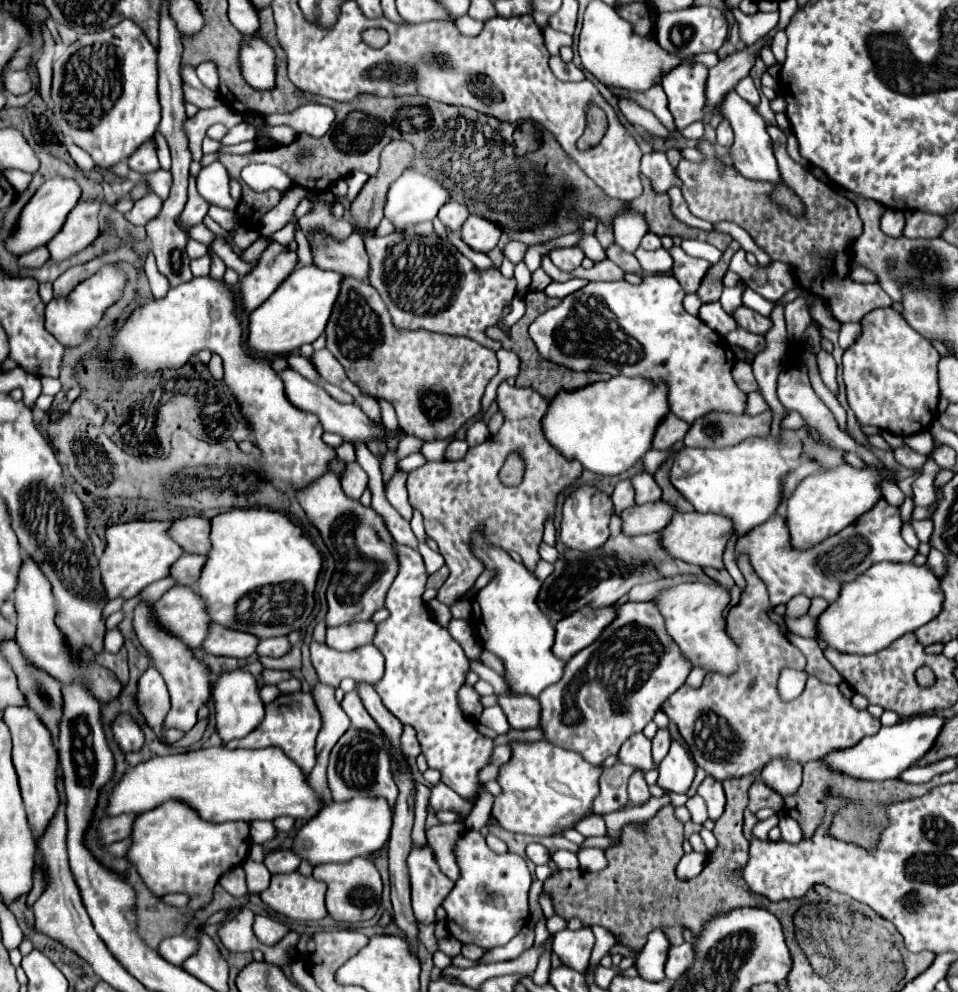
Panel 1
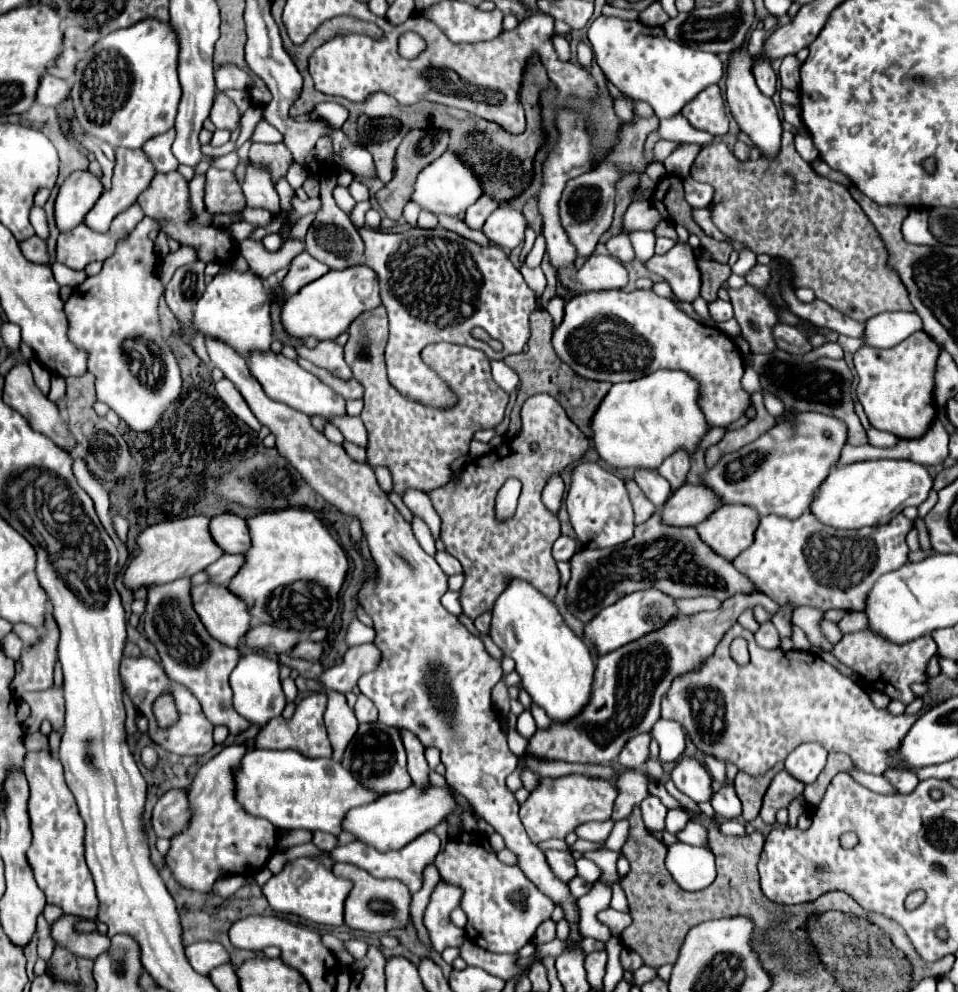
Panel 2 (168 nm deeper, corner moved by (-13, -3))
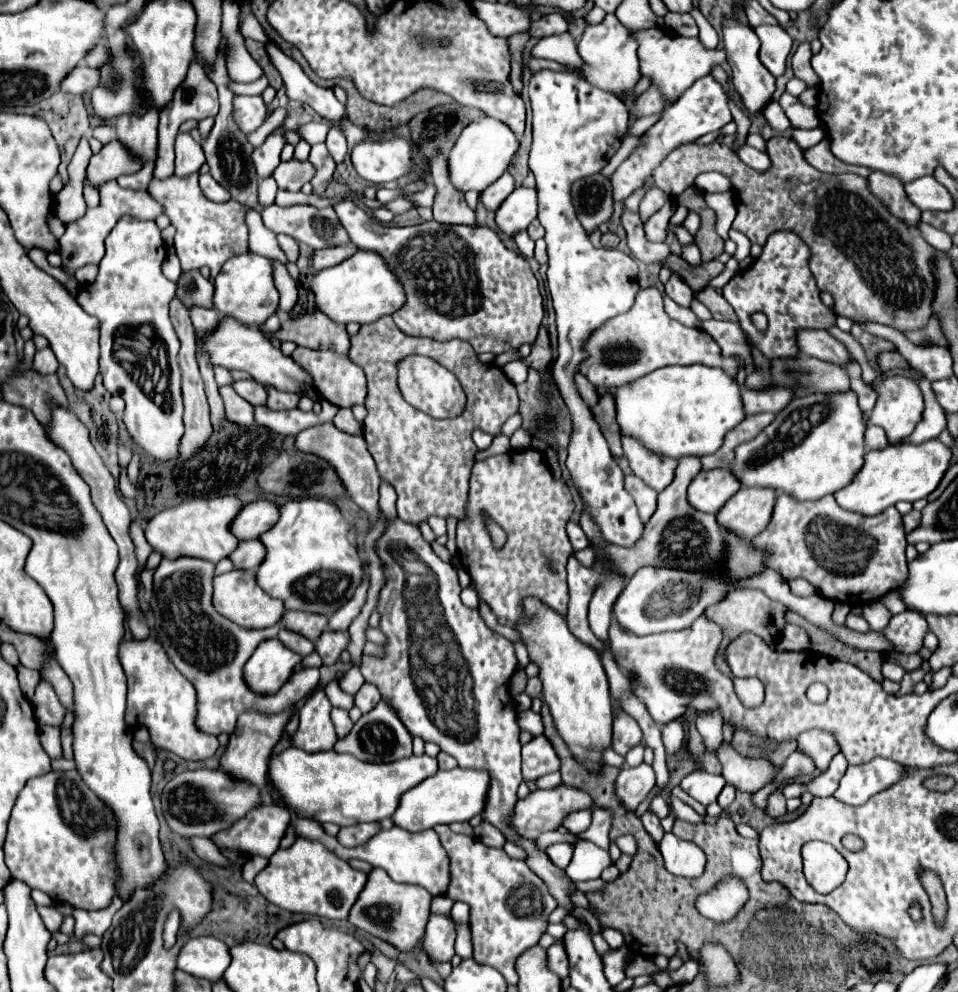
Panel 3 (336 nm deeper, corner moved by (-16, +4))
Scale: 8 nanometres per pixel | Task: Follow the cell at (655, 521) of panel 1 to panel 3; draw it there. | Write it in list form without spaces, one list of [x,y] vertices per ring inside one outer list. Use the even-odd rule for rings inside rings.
[[[730,469],[700,471],[688,487],[688,501],[694,509],[716,515],[740,487],[742,483]]]

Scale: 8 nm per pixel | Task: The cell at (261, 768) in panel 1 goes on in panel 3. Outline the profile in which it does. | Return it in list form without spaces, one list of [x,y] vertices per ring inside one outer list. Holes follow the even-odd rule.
[[[290,747],[280,755],[272,755],[268,777],[272,785],[284,793],[292,809],[304,809],[304,813],[312,813],[320,823],[330,821],[346,827],[392,817],[400,797],[436,771],[438,761],[428,755],[412,755],[392,763],[364,763],[352,755],[334,751],[306,753],[298,747]]]

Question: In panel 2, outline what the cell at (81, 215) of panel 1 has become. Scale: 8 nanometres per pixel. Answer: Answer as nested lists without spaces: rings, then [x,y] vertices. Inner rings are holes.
[[[117,148],[117,162],[115,162],[115,174],[113,174],[113,184],[109,192],[103,192],[101,198],[95,202],[95,206],[89,210],[89,214],[85,216],[83,224],[95,232],[107,232],[111,226],[113,216],[117,216],[119,212],[123,212],[125,208],[129,208],[139,194],[149,186],[149,180],[153,178],[155,170],[149,164],[149,160],[145,160],[143,150],[139,152],[127,152],[127,148]]]

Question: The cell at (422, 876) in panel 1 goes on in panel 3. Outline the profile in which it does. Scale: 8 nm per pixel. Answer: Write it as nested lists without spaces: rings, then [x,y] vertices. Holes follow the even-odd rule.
[[[432,913],[422,941],[422,951],[434,963],[450,961],[454,957],[454,939],[456,939],[456,931],[452,919]]]

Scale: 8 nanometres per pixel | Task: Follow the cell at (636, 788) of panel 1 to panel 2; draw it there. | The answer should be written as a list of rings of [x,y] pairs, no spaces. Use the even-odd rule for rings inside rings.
[[[649,794],[643,802],[641,802],[641,812],[643,812],[643,822],[647,826],[647,830],[663,830],[665,828],[665,814],[667,814],[667,808],[663,806],[663,802]]]

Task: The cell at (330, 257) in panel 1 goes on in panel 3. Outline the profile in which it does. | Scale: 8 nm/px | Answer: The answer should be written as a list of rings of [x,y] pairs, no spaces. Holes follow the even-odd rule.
[[[270,205],[262,211],[264,225],[274,233],[284,233],[312,249],[326,249],[348,243],[348,233],[340,229],[332,207],[316,209],[308,205],[278,207]]]

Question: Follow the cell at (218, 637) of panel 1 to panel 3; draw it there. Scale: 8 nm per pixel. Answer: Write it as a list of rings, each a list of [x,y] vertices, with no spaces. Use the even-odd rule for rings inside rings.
[[[286,611],[280,625],[288,625],[294,633],[300,633],[312,641],[320,637],[320,633],[328,627],[328,619],[324,615],[304,613],[304,611]]]

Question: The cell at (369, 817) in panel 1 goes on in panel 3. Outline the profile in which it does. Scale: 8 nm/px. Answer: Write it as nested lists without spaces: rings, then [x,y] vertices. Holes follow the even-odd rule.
[[[450,769],[450,771],[438,771],[436,775],[424,779],[420,785],[410,789],[400,799],[400,807],[392,815],[394,823],[406,831],[418,831],[418,829],[432,829],[440,823],[454,823],[454,821],[470,821],[476,815],[484,813],[486,807],[486,795],[488,795],[488,783],[490,775],[480,769]]]

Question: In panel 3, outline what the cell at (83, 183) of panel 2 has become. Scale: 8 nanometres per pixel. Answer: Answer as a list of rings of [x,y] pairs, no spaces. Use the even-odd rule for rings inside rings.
[[[112,139],[102,147],[100,153],[92,155],[86,175],[90,183],[102,185],[106,181],[118,179],[126,173],[136,173],[142,169],[142,159],[132,155],[118,139]]]

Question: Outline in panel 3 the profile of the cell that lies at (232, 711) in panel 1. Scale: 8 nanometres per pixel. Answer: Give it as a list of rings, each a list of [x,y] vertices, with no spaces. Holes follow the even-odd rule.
[[[268,639],[256,647],[244,665],[244,677],[256,693],[274,693],[300,661],[302,657],[284,647],[280,639]]]

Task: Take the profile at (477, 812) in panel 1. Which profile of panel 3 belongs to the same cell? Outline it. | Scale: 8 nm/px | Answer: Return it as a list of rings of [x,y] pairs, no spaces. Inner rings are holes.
[[[540,735],[522,747],[522,775],[524,779],[536,781],[542,775],[560,769],[560,759],[552,749],[550,741]]]

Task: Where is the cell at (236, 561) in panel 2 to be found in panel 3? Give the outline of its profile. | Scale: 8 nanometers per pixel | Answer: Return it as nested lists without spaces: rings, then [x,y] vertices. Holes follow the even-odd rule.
[[[250,539],[250,541],[240,541],[236,551],[230,555],[232,563],[236,569],[258,569],[258,565],[266,557],[266,547],[262,545],[260,539]]]

